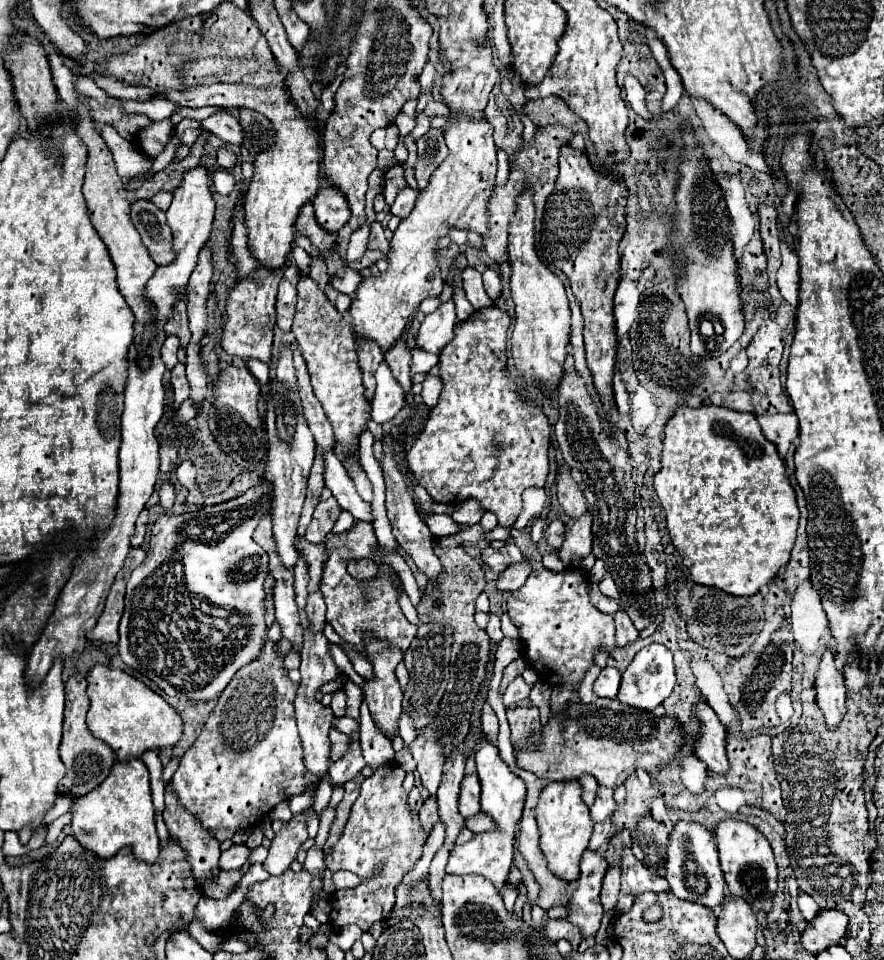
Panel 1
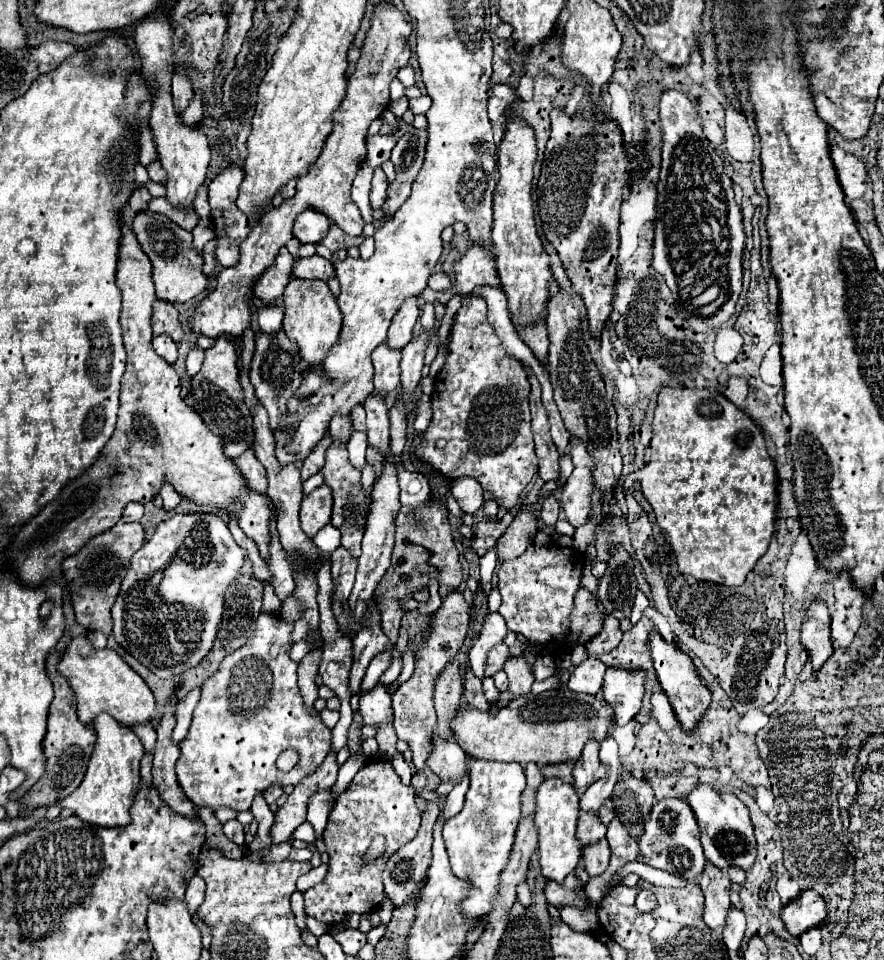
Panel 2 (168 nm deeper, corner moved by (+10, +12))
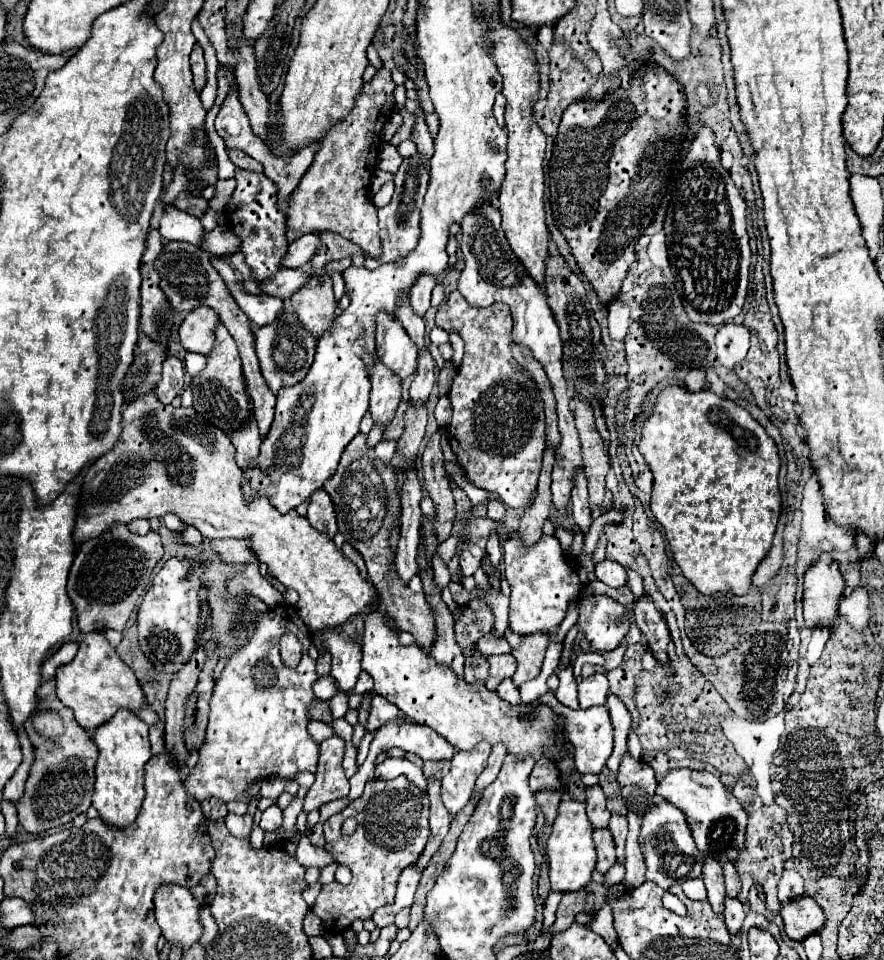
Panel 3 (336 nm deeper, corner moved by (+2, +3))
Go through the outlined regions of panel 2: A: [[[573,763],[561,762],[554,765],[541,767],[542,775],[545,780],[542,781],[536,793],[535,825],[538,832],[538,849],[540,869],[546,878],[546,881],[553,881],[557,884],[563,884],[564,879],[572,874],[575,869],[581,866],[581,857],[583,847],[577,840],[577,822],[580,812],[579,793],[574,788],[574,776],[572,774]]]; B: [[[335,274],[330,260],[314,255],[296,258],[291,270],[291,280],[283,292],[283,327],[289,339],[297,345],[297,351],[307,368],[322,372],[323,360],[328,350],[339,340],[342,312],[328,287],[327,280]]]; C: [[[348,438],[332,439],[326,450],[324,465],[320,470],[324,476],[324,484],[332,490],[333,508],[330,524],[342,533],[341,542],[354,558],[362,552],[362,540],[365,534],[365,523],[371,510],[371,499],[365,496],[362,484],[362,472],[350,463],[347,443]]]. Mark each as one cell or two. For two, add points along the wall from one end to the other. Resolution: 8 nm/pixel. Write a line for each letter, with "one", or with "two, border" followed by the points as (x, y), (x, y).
A: two, border (545, 779), (557, 777), (572, 784)
B: two, border (291, 279), (293, 277), (319, 278), (326, 281)
C: one

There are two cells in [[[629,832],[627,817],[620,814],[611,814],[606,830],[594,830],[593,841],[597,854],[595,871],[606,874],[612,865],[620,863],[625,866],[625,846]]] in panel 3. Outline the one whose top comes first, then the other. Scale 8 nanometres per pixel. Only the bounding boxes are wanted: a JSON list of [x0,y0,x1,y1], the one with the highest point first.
[[608,814,629,866],[593,828,617,874]]

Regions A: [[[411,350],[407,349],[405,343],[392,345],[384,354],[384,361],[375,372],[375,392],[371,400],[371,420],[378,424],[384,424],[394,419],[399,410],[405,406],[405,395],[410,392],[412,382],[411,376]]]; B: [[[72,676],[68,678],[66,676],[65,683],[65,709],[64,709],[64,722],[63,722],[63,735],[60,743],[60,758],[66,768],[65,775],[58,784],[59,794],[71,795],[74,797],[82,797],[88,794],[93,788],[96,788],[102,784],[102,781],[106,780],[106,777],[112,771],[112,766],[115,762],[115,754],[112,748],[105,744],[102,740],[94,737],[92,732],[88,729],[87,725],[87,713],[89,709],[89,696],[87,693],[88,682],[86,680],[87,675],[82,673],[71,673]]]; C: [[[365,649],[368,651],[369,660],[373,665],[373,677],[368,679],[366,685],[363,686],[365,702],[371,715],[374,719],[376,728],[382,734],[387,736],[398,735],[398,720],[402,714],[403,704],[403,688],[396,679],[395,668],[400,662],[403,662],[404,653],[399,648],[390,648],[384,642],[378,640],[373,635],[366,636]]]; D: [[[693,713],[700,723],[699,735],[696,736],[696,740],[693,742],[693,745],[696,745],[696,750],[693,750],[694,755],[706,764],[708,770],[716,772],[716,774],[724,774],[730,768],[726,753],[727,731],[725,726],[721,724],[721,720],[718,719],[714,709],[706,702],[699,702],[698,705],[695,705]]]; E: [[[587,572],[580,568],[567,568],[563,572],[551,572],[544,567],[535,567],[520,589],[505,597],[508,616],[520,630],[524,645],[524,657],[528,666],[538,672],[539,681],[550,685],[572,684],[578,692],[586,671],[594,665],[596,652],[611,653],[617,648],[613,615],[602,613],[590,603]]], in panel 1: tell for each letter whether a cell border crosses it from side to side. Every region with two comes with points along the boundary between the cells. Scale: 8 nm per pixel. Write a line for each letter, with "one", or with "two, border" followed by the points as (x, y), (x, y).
A: two, border (385, 360), (393, 377), (403, 390), (404, 395)
B: one
C: one
D: one
E: one

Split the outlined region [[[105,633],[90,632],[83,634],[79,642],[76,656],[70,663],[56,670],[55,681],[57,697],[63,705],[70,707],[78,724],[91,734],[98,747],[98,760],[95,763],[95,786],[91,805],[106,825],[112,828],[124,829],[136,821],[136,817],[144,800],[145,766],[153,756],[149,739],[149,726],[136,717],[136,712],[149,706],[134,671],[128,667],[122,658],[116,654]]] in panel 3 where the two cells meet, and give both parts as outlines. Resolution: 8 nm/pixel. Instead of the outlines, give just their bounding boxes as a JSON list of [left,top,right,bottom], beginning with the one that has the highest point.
[[55,632,149,734],[91,709,153,829]]

